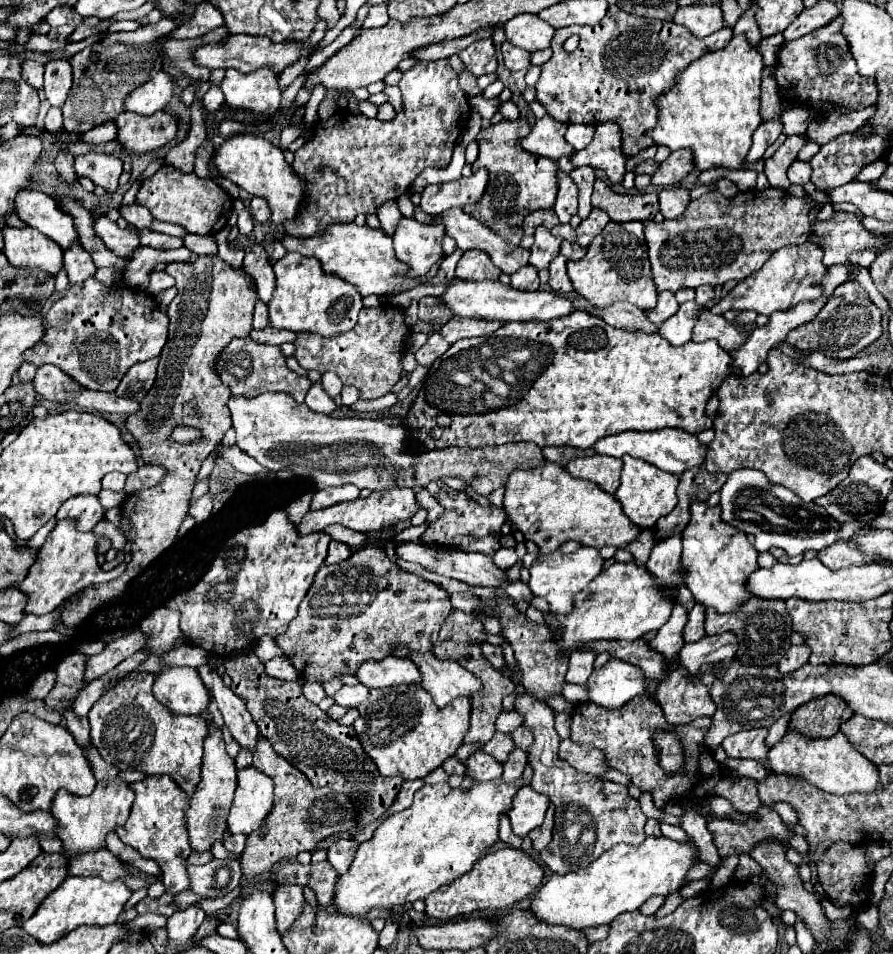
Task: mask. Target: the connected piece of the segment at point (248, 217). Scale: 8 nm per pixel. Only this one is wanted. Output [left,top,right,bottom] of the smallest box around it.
[233,198,254,235]

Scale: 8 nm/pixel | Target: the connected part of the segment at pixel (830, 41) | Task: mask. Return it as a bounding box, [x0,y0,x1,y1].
[773,18,877,112]

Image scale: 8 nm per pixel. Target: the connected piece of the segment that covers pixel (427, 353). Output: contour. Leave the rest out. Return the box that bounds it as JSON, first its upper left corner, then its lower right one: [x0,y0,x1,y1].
[415,332,451,368]

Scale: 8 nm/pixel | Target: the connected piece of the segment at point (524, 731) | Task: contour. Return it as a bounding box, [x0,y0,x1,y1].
[511,726,533,750]

